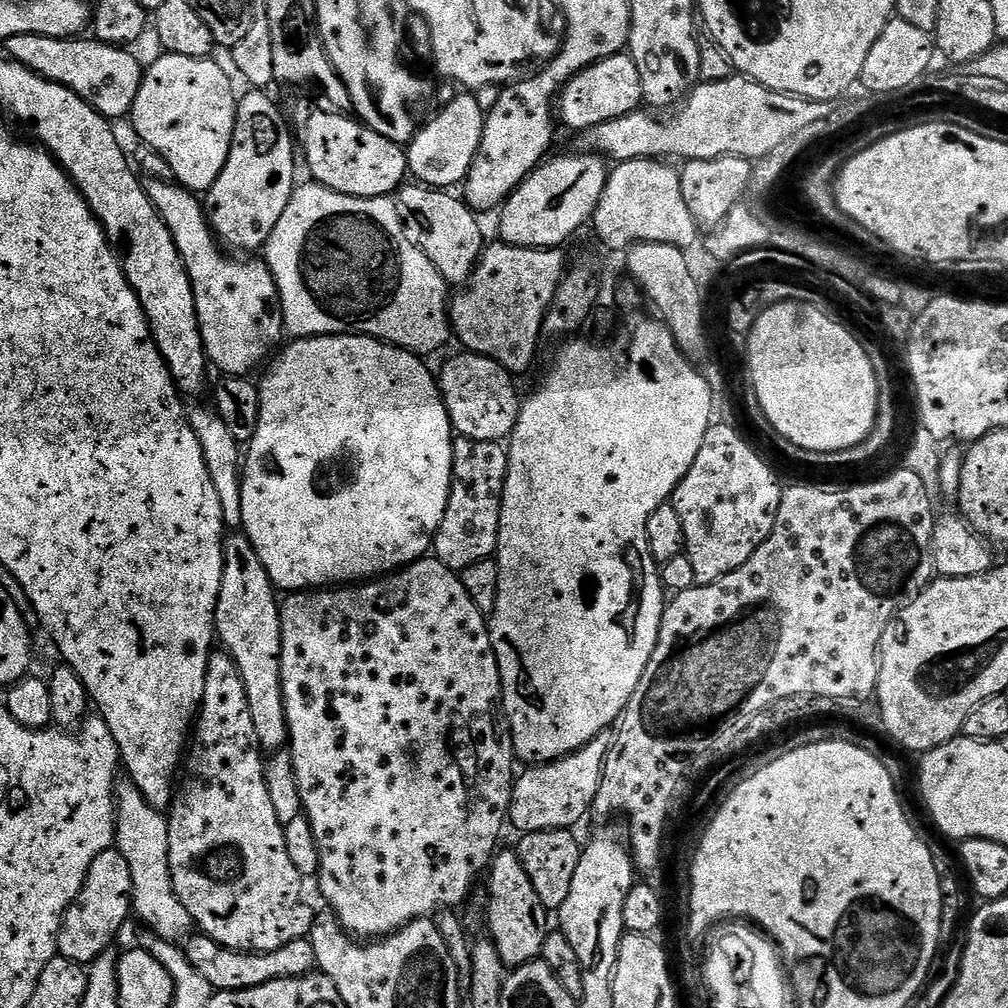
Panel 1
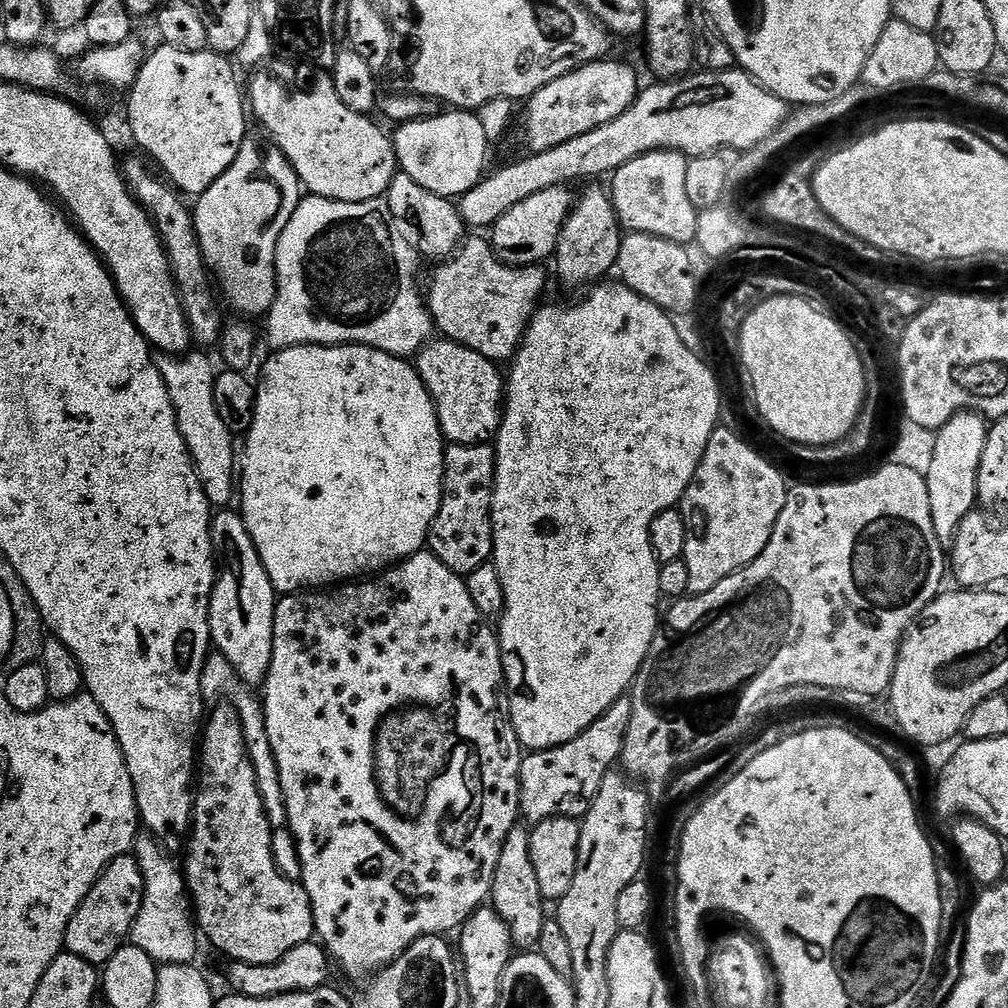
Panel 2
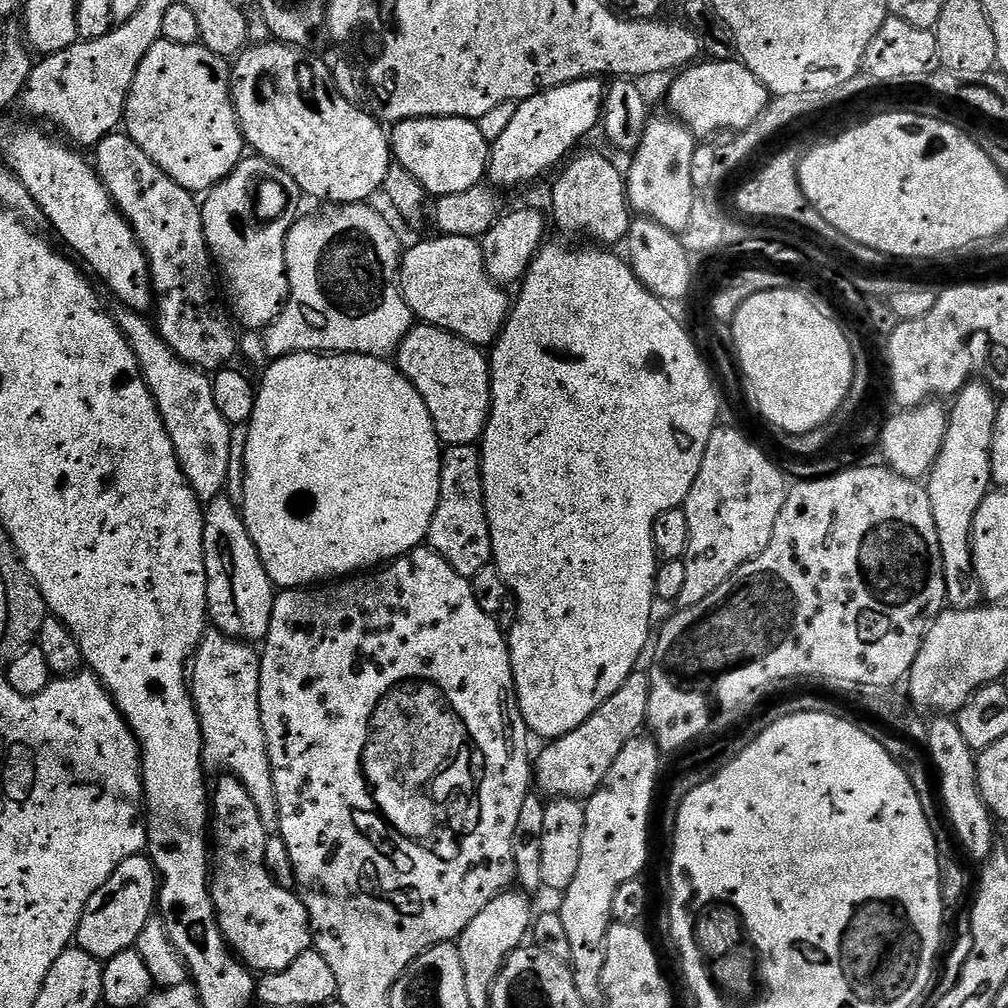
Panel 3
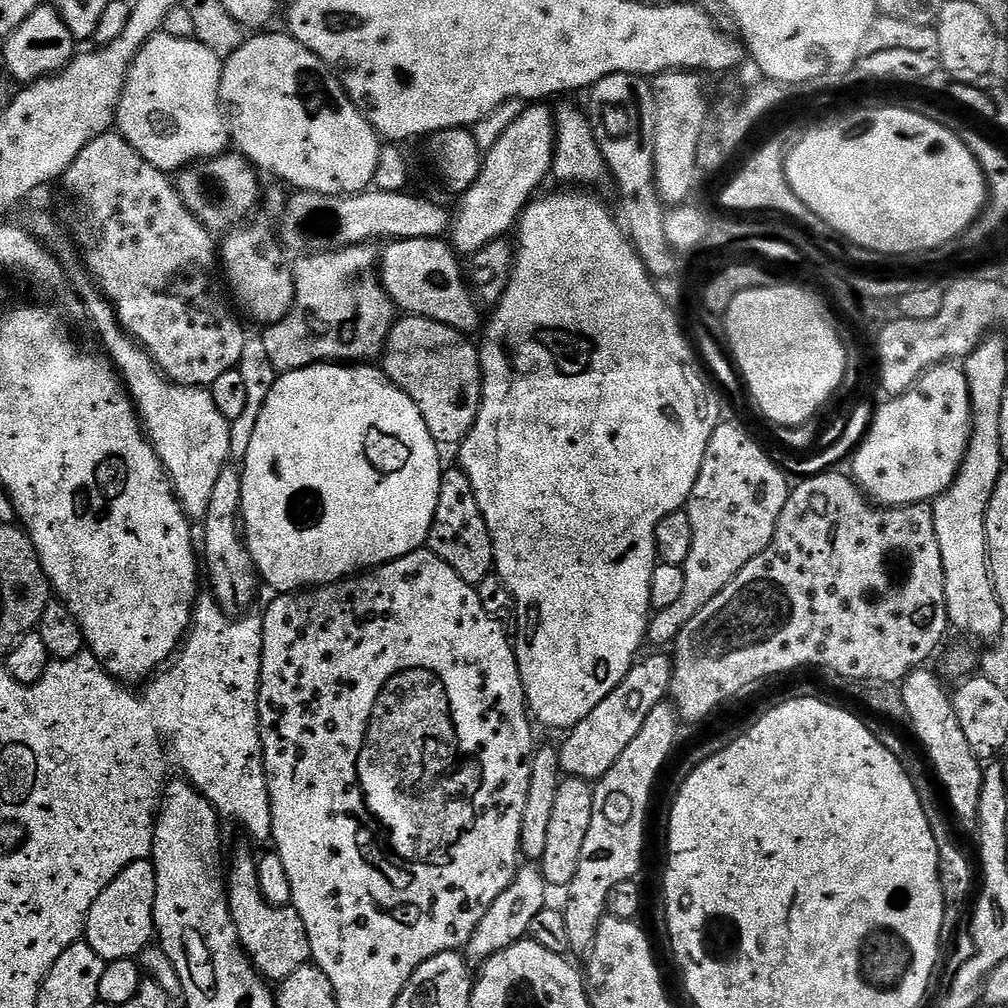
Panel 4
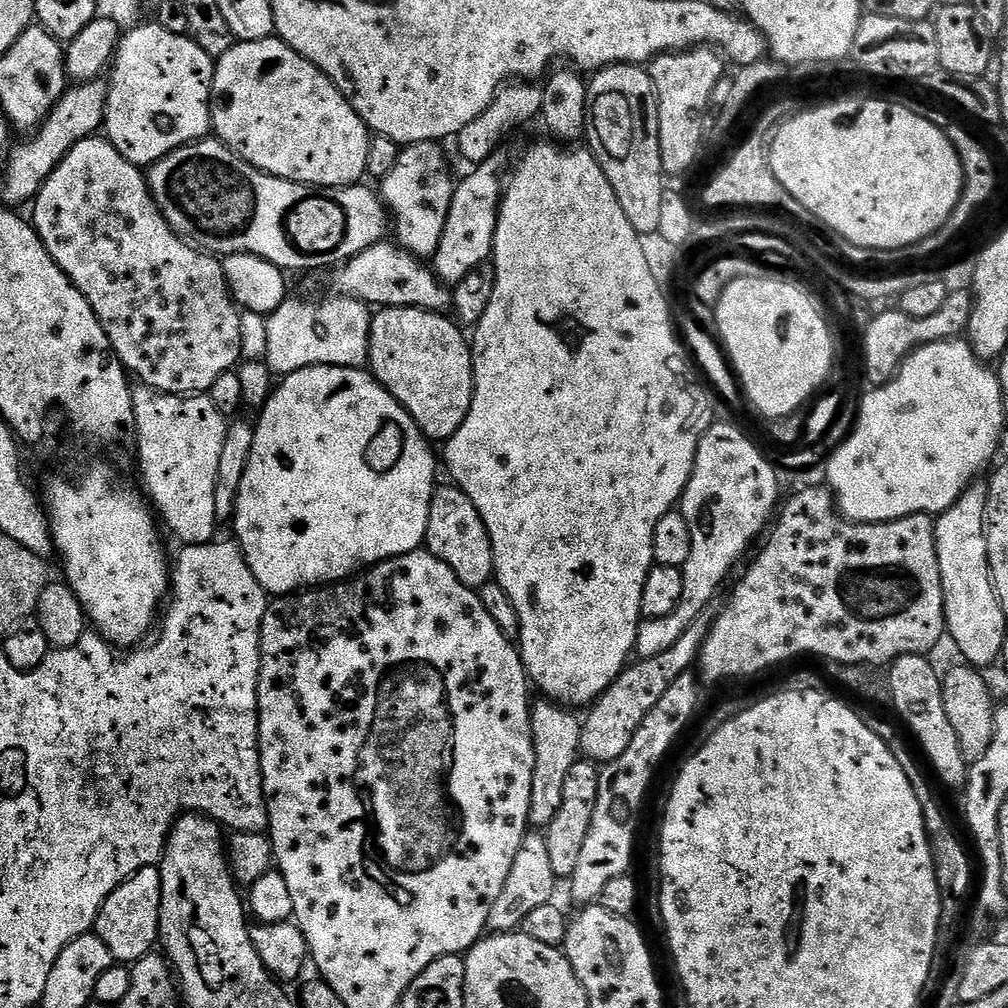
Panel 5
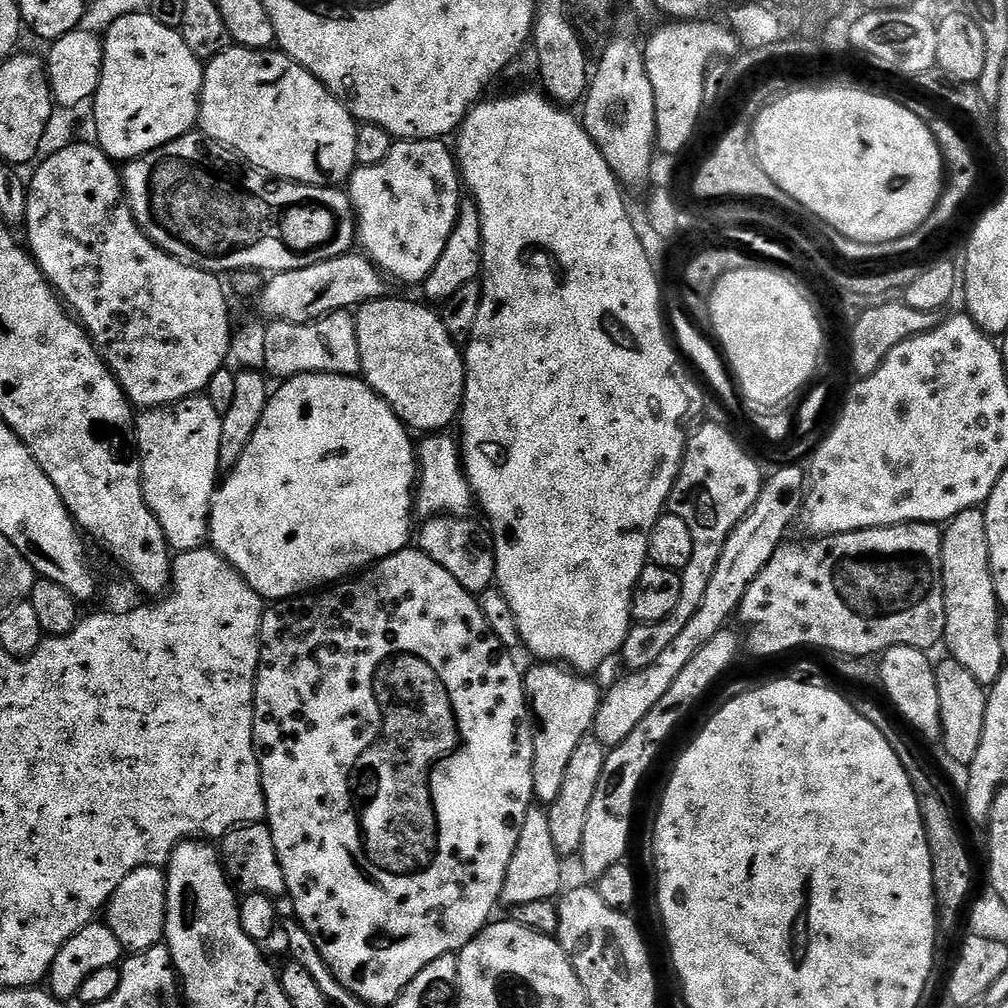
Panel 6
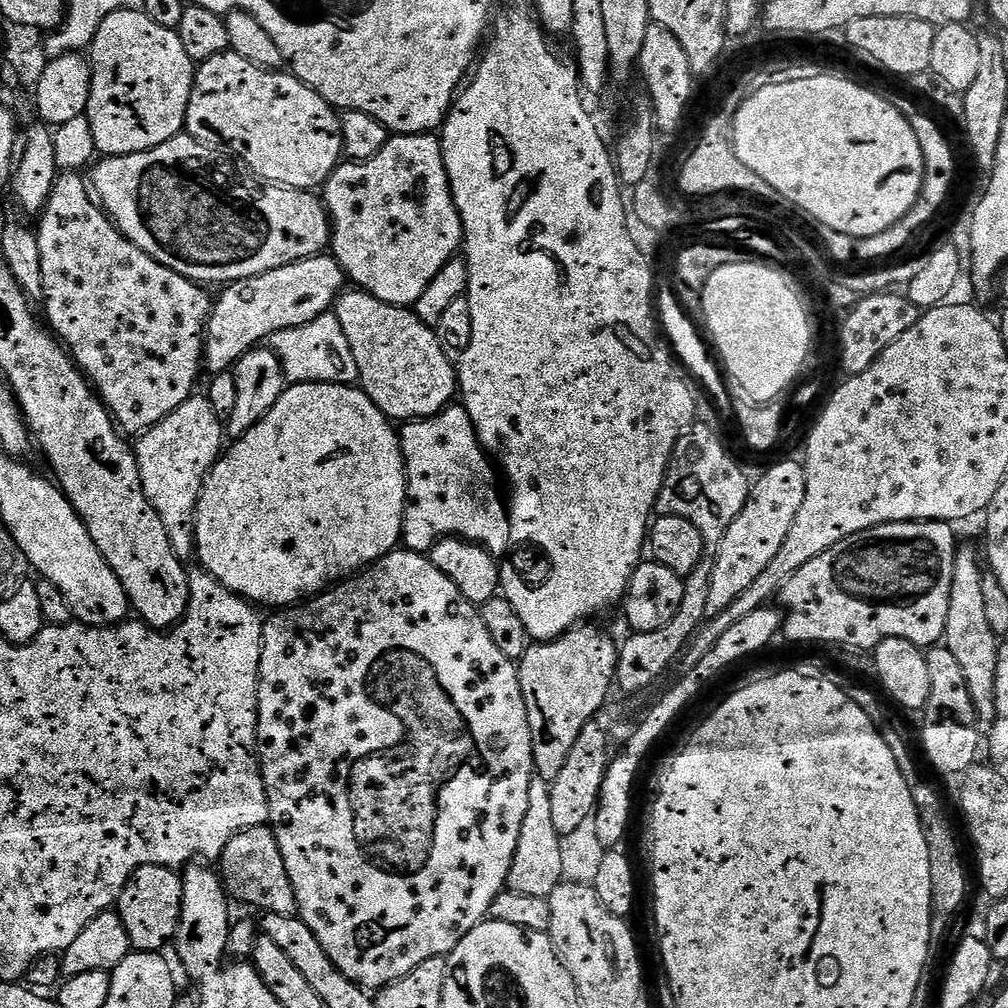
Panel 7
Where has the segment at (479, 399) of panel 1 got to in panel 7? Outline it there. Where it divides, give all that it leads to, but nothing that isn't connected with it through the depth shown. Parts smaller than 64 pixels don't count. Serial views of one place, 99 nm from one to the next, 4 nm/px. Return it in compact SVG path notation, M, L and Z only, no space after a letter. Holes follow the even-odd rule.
M345 290L334 305L334 315L350 342L350 350L354 350L354 362L360 375L359 387L384 411L389 420L425 420L428 416L438 415L453 403L452 395L455 397L458 392L457 369L453 361L446 358L435 331L424 324L415 311L382 302L363 290Z

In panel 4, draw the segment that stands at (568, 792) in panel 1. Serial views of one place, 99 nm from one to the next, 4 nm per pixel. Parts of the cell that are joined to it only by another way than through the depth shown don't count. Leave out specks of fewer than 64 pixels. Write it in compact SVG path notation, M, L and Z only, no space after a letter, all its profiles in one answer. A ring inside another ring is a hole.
M667 655L646 656L637 659L626 678L565 735L568 737L564 745L558 748L560 771L564 776L577 776L589 782L601 780L610 766L622 758L622 750L638 738L638 730L642 730L642 722L646 722L650 710L665 703L672 687L672 661Z

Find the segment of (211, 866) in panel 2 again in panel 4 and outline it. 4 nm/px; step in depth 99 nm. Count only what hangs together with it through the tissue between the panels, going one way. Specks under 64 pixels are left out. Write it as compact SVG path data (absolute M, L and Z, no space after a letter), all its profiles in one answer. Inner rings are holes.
M248 852L238 853L233 860L231 857L230 867L226 872L228 905L232 921L238 930L240 945L256 971L269 982L279 982L294 974L294 970L298 970L303 964L309 963L312 951L306 926L302 926L302 918L295 908L279 908L262 898L256 862L257 857Z

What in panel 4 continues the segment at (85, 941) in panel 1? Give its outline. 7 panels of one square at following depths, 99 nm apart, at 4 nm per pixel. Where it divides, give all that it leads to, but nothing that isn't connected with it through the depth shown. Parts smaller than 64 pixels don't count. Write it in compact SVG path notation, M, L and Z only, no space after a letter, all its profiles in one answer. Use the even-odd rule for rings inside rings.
M151 859L126 866L126 870L122 870L122 874L118 874L118 878L114 878L114 882L110 882L102 894L98 894L98 902L90 906L83 939L92 947L94 954L101 956L105 962L139 957L156 936L155 897L156 871Z

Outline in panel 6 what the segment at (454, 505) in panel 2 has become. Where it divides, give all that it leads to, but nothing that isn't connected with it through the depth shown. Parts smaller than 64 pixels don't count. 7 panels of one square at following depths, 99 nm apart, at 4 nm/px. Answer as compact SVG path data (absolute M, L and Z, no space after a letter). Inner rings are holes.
M467 515L462 516L429 516L418 528L418 547L442 570L447 570L454 577L454 582L462 586L467 592L479 594L493 587L496 582L496 546L490 542L489 533L483 523L475 524L468 520Z

